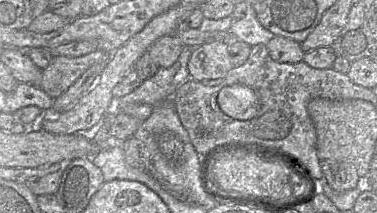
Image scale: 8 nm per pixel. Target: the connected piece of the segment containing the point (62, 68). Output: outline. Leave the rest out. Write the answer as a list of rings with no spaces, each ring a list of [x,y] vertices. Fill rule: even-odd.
[[[94,50],[79,57],[53,56],[49,65],[42,70],[42,79],[38,86],[50,98],[55,99],[65,92],[86,70],[98,63],[105,63],[110,54]]]

